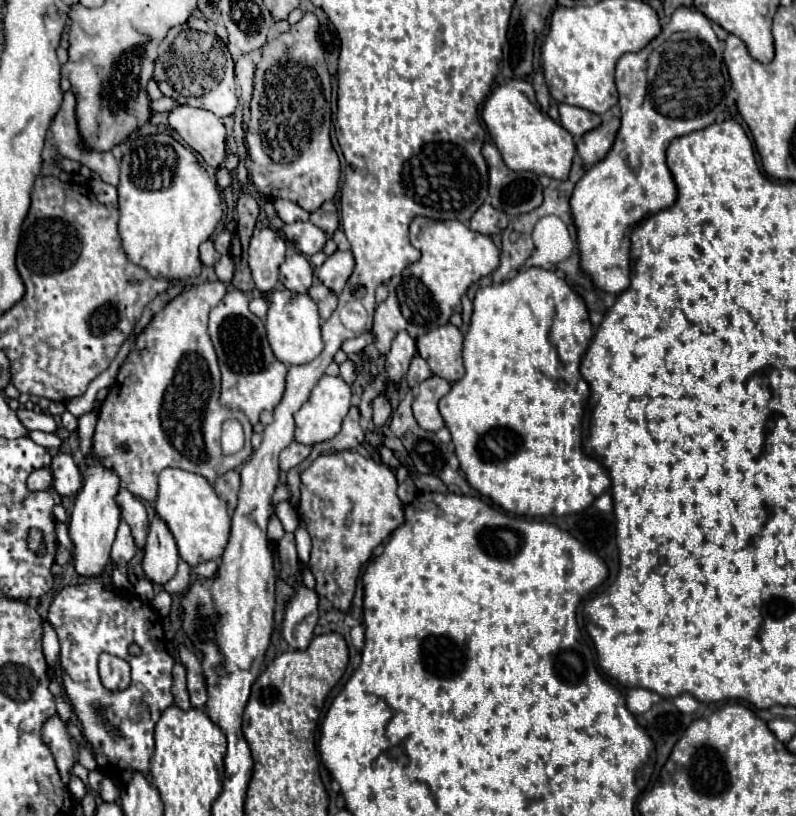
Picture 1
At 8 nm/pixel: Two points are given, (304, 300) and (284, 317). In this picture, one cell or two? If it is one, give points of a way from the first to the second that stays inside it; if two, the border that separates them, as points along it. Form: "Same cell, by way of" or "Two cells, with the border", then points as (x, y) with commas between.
Same cell, by way of (295, 326)

